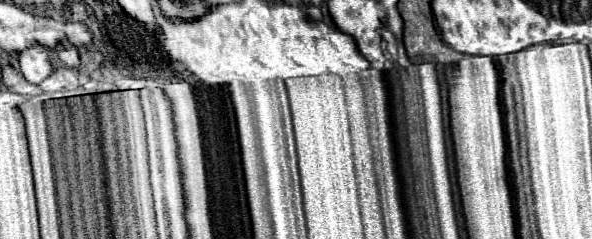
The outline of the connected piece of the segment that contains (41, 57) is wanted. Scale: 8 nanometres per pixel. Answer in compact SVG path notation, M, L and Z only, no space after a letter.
M33 46L19 52L19 66L21 74L31 84L41 84L53 72L53 66L49 62L49 52L41 46Z

